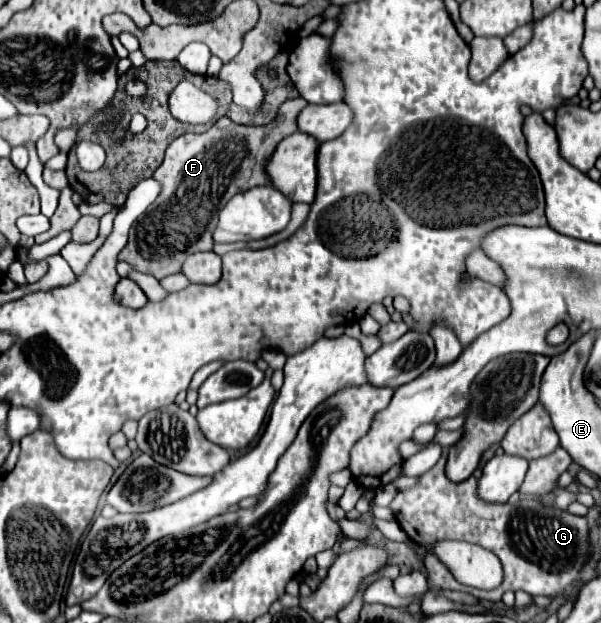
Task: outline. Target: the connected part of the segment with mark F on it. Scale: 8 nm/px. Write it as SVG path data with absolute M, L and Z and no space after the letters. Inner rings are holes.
M297 97L285 101L277 119L265 127L233 127L229 117L221 117L205 133L185 133L177 137L167 147L165 159L155 171L155 179L161 181L163 191L151 209L133 223L129 241L119 253L119 261L127 261L137 271L163 279L179 273L189 255L211 251L219 211L233 195L257 185L269 185L269 175L265 171L267 161L275 147L297 131L297 115L305 107L307 101ZM241 131L247 135L241 135Z

